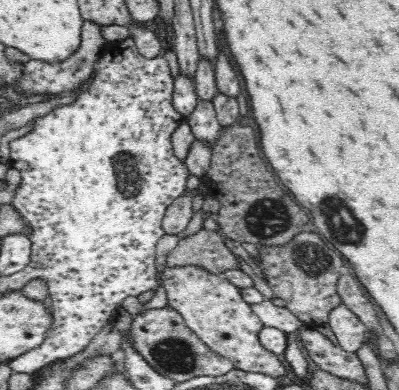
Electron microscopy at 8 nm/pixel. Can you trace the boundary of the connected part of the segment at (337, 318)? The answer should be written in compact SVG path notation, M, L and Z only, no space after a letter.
M344 304L330 312L328 325L344 351L354 353L364 349L364 343L368 339L366 326Z

